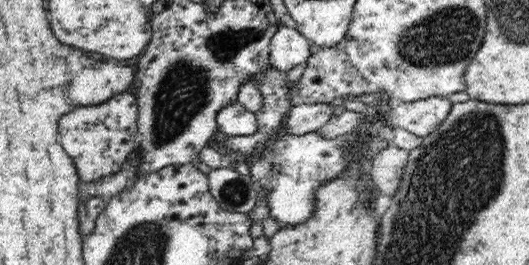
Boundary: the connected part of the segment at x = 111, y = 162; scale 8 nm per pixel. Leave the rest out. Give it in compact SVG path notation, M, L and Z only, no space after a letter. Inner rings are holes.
M127 90L99 105L80 107L60 118L59 141L74 160L81 182L92 183L120 170L128 154L139 146L138 114L134 90Z

